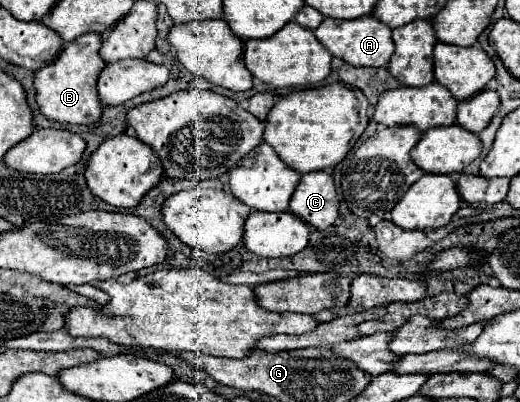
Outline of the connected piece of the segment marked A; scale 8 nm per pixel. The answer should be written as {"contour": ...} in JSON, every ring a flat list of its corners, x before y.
{"contour":[[360,17,352,21,324,19,324,23,314,31,314,35,332,53,332,57,340,57,342,61,354,67,386,67,394,53,390,31,390,27,386,27,382,21,374,17]]}

